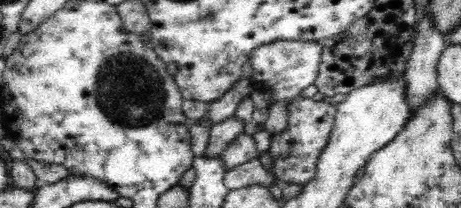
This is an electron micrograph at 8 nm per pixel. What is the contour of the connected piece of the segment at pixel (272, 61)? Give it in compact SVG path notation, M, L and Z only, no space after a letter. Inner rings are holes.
M275 40L255 48L249 54L248 64L252 68L249 80L254 88L267 93L269 116L264 129L270 134L282 132L288 124L289 114L286 102L300 95L308 85L314 84L319 73L323 49L322 42L302 42L300 40Z

